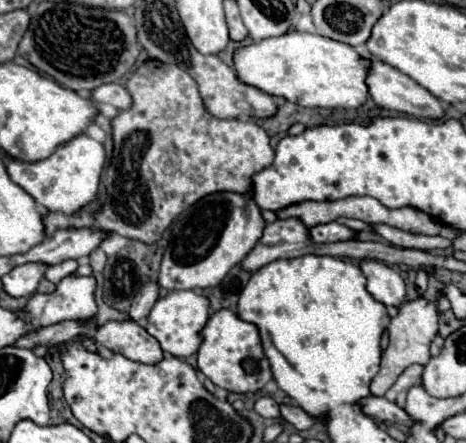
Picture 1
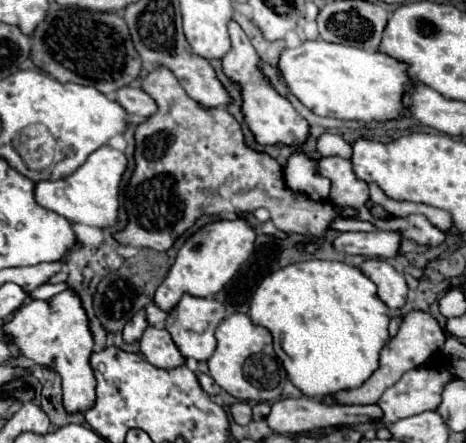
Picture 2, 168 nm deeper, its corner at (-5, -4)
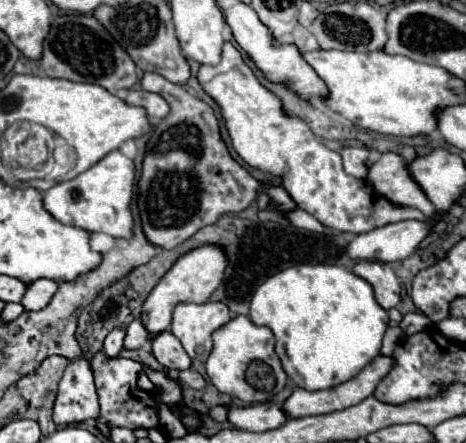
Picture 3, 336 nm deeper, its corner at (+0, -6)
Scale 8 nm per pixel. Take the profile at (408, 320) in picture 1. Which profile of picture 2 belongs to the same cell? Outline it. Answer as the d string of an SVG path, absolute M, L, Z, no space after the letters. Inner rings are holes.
M410 310L404 316L404 320L402 320L402 324L398 328L398 334L382 348L382 352L380 352L380 368L360 388L338 392L334 396L334 400L340 402L340 404L376 404L380 400L380 396L384 394L384 390L394 386L402 378L404 372L412 370L412 368L418 368L418 366L430 362L432 358L436 358L436 354L444 346L444 340L446 340L444 330L430 312Z

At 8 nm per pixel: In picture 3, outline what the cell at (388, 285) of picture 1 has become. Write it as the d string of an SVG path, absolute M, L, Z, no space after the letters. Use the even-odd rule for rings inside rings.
M371 260L357 262L353 266L353 272L371 284L377 302L385 310L397 306L399 292L401 292L401 284L399 284L399 278L395 276L395 272L391 270L389 264L371 262Z

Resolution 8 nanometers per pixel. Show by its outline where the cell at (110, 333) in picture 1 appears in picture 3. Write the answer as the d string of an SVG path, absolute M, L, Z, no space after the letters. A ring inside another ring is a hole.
M161 332L159 336L155 336L151 342L151 352L167 370L191 368L189 354L171 332Z

